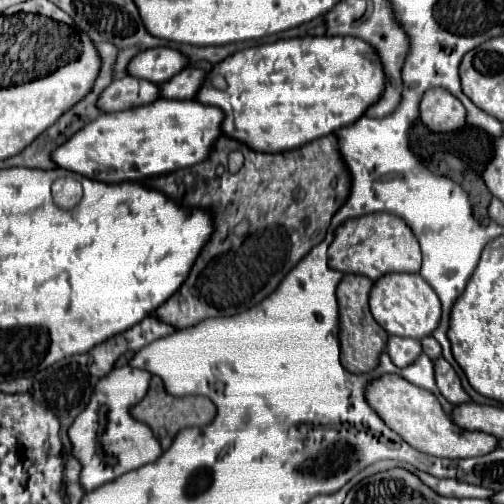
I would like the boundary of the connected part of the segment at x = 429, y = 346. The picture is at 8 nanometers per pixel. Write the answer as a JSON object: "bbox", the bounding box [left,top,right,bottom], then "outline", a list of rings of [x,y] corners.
{"bbox":[421,337,441,361],"outline":[[[427,337],[425,341],[421,341],[421,347],[423,347],[423,353],[429,355],[433,361],[441,355],[441,345],[433,337]]]}

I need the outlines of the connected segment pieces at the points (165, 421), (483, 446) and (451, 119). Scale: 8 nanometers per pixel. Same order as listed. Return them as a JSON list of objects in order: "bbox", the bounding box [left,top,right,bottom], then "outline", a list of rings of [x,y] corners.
[{"bbox":[131,377,215,449],"outline":[[[153,377],[149,383],[149,391],[145,395],[143,401],[139,401],[137,405],[131,407],[131,415],[149,425],[153,435],[157,437],[157,441],[161,443],[163,449],[167,449],[173,443],[173,437],[179,433],[179,429],[183,427],[201,427],[213,421],[215,417],[215,405],[211,403],[211,399],[203,397],[203,395],[189,395],[189,397],[173,397],[165,391],[163,381],[159,377]]]},{"bbox":[365,375,497,459],"outline":[[[383,375],[383,377],[371,379],[365,389],[365,399],[389,429],[393,429],[403,441],[407,441],[411,447],[415,447],[421,453],[427,453],[433,457],[447,457],[447,459],[449,457],[465,459],[465,457],[485,455],[497,449],[497,439],[493,439],[493,435],[465,431],[457,427],[449,419],[449,415],[445,415],[437,397],[431,391],[415,387],[413,383],[401,379],[399,375]]]},{"bbox":[419,87,465,131],"outline":[[[435,87],[425,91],[419,103],[421,121],[431,131],[457,131],[465,127],[465,107],[449,91]]]}]

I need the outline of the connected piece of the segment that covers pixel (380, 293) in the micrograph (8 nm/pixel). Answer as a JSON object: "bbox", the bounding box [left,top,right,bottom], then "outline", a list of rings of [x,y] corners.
{"bbox":[369,273,441,339],"outline":[[[387,273],[373,283],[369,293],[369,307],[373,319],[389,333],[399,337],[423,339],[433,333],[441,319],[441,301],[437,293],[421,279],[419,273]]]}

